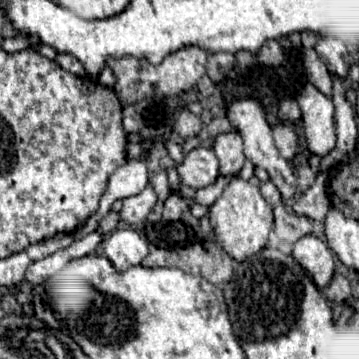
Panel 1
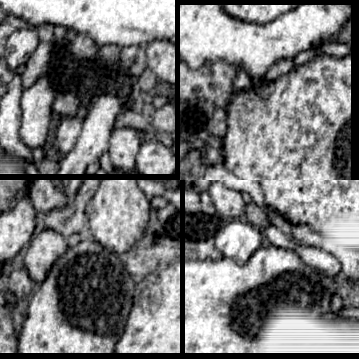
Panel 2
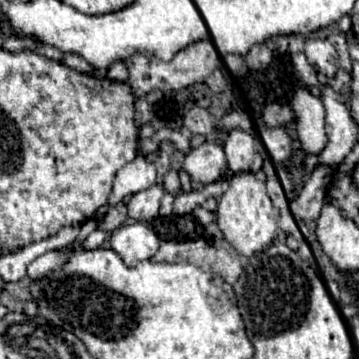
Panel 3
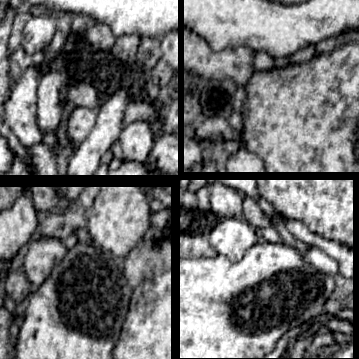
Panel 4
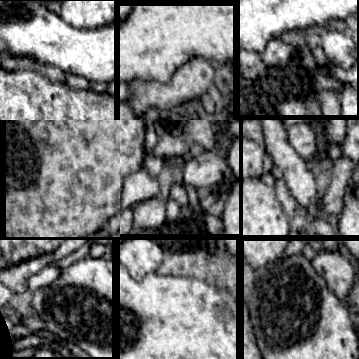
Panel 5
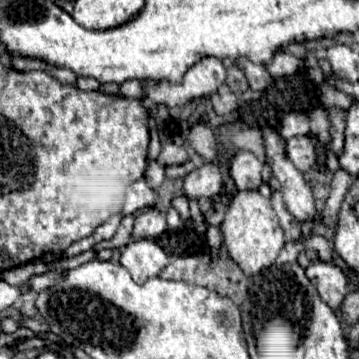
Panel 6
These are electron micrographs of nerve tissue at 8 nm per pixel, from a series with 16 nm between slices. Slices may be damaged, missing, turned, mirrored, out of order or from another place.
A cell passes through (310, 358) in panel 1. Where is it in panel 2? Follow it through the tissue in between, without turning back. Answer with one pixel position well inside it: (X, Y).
(70, 329)

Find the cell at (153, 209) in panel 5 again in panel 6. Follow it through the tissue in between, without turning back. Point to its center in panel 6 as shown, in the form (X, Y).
(151, 224)

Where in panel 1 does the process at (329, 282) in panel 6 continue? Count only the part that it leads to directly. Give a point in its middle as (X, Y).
(314, 255)

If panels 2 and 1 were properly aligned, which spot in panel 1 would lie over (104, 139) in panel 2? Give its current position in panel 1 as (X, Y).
(249, 145)

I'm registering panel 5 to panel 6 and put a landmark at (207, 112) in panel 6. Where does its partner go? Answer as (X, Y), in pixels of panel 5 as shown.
(197, 112)

